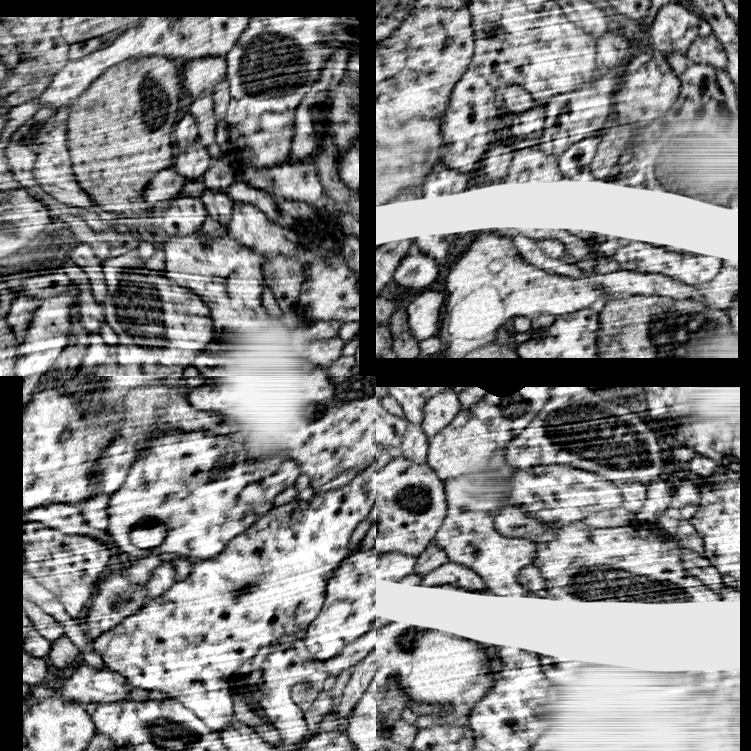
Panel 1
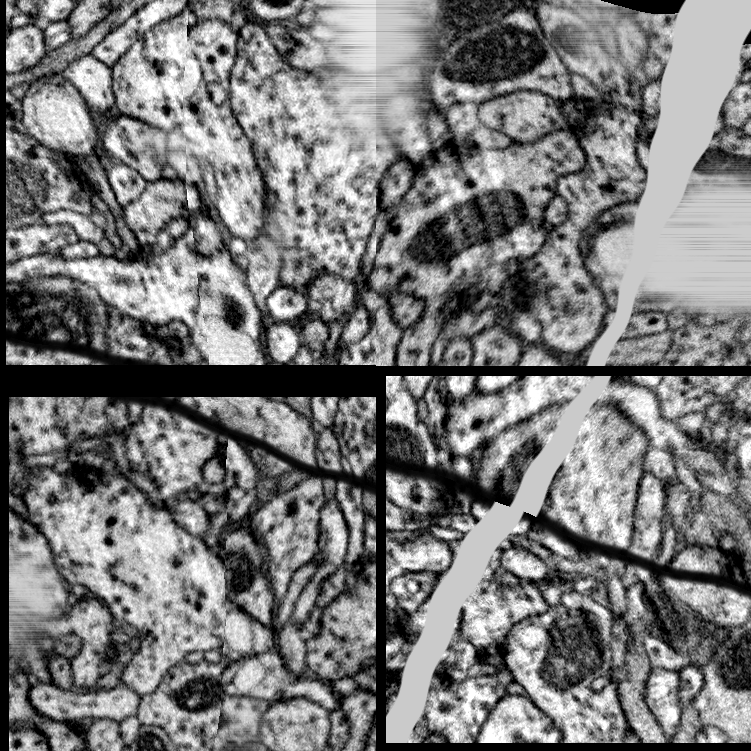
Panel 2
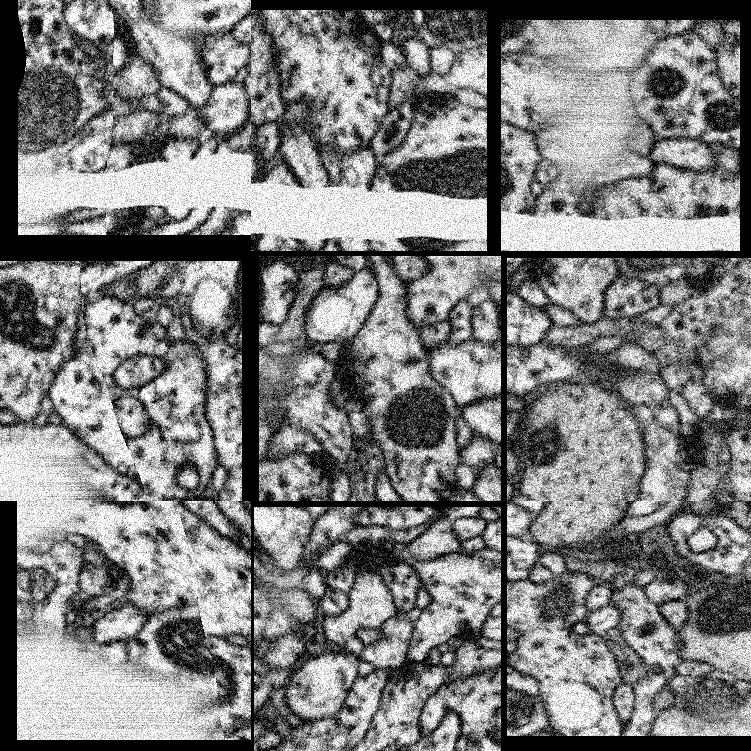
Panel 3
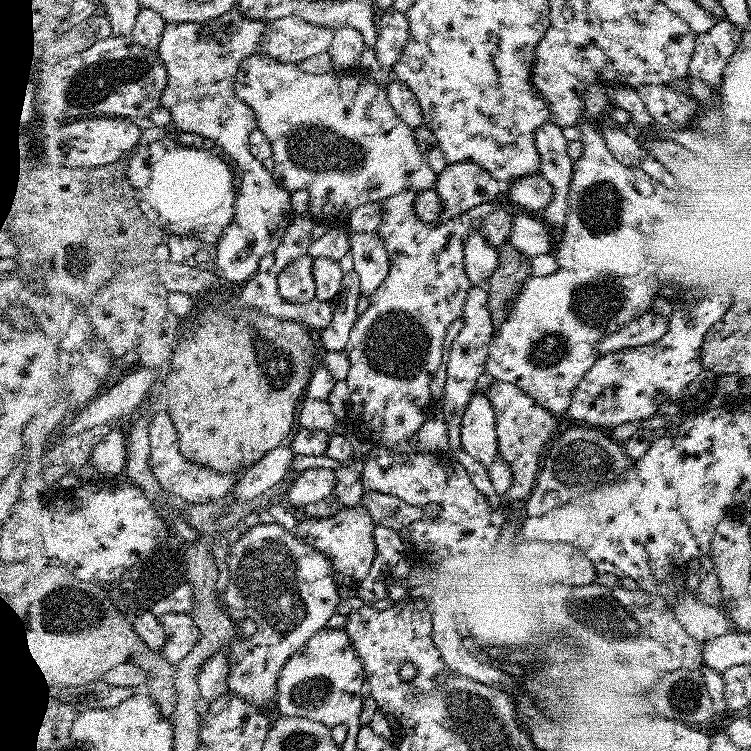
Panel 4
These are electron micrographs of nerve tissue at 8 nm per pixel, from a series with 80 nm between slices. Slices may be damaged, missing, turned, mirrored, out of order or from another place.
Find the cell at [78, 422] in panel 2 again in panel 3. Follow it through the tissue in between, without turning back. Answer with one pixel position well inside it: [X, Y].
[10, 329]

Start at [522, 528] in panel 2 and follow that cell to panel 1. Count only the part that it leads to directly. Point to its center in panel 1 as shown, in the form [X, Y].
[193, 163]

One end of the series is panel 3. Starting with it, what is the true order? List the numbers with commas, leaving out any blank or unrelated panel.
3, 1, 2, 4

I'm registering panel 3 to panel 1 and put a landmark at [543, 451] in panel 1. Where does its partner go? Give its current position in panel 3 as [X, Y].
[526, 41]

